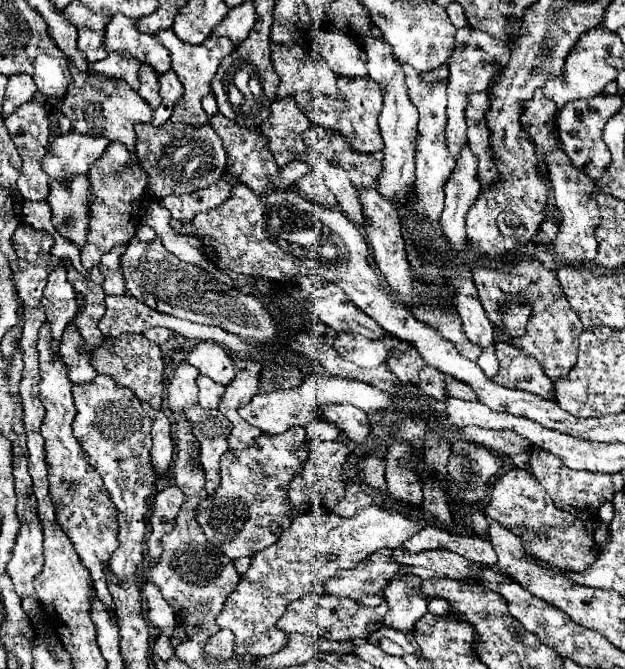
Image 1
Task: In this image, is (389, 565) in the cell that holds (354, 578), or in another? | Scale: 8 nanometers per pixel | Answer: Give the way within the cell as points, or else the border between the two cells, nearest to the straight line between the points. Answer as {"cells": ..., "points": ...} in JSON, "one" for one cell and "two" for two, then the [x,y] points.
{"cells":"one","points":[[372,567]]}

